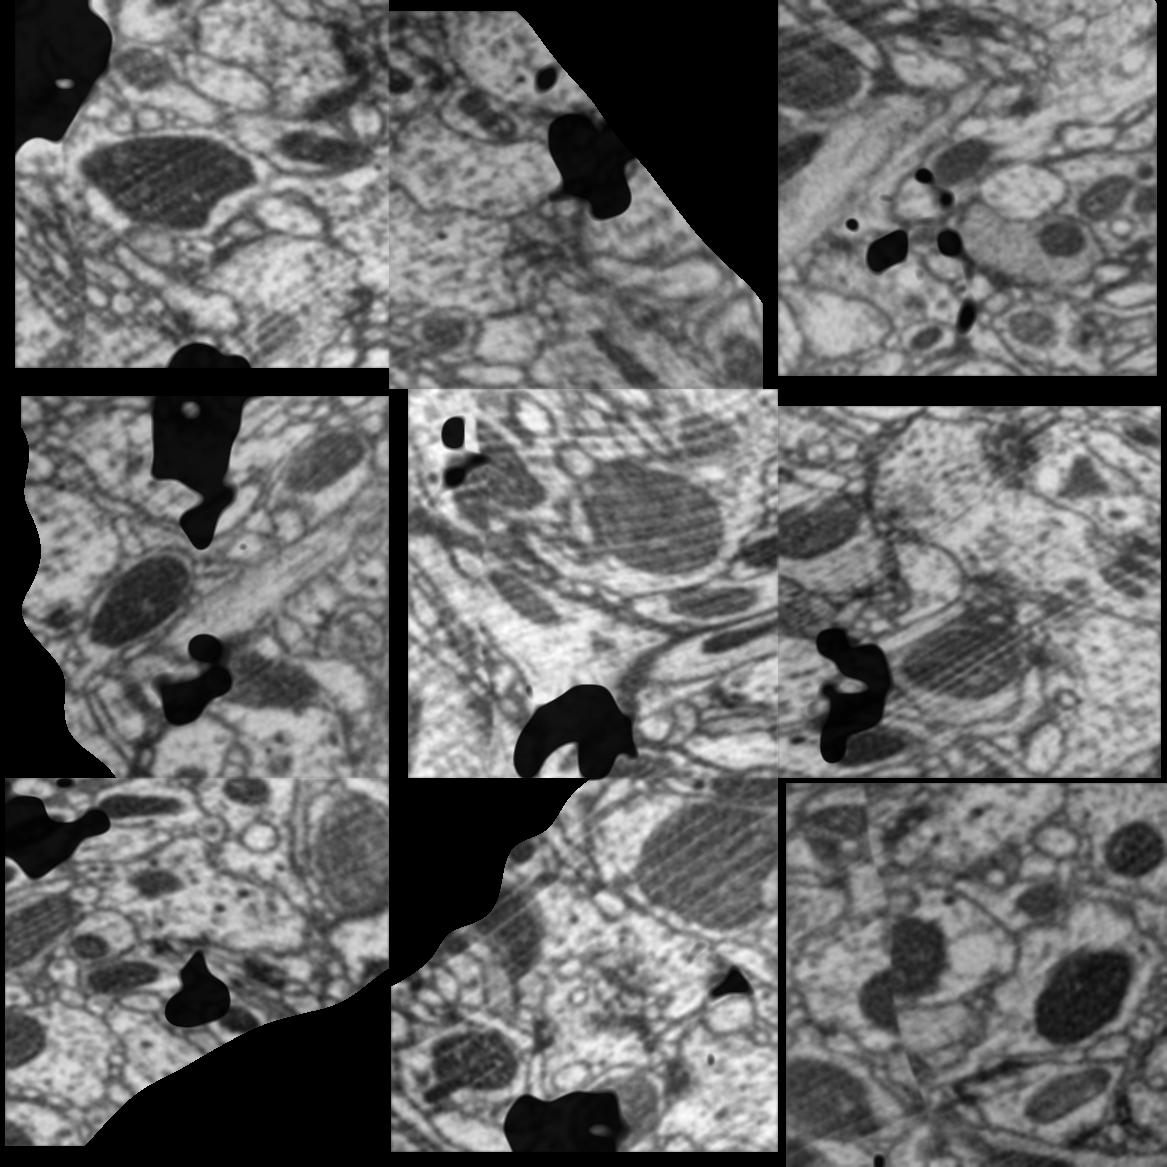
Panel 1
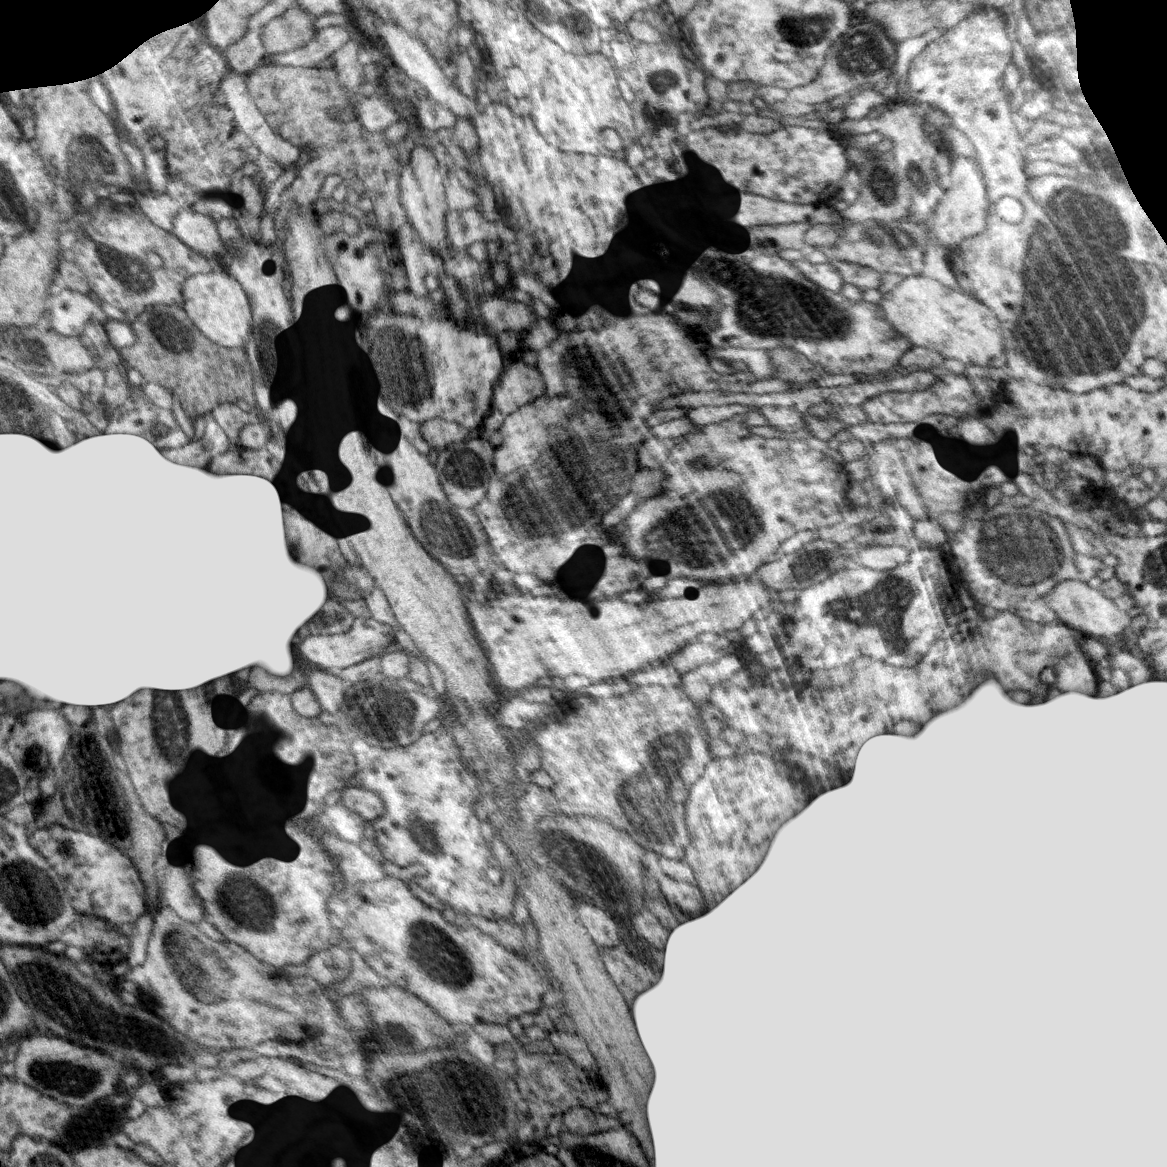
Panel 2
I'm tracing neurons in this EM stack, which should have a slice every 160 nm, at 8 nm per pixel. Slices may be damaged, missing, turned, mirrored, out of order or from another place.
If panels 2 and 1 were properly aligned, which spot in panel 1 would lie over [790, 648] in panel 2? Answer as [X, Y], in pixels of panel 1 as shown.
[1151, 549]

